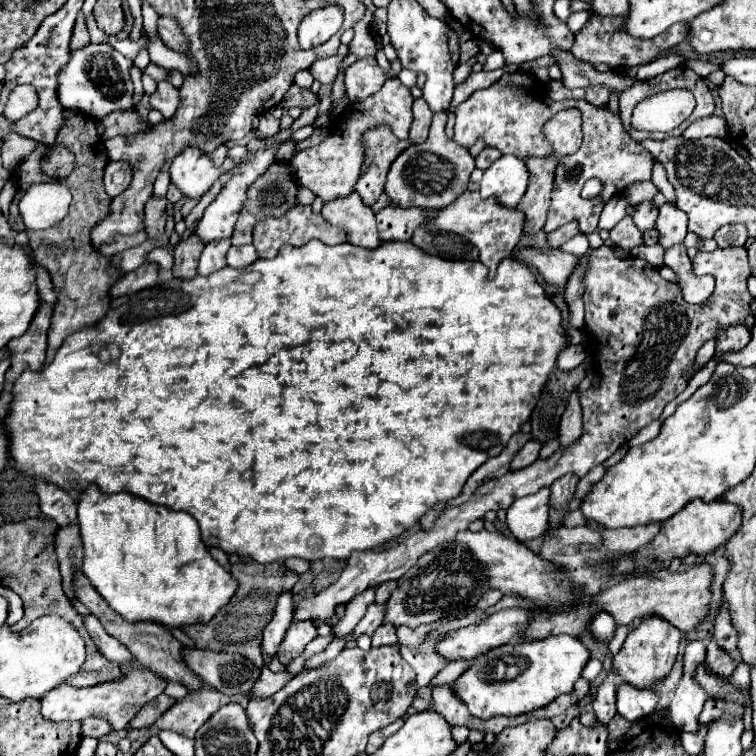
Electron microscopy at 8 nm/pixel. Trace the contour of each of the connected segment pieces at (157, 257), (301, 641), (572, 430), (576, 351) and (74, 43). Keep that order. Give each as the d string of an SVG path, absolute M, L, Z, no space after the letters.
M154 248L154 250L150 250L146 254L146 262L154 262L160 268L168 268L170 270L172 268L172 254L166 252L166 250L162 250L162 248Z
M306 620L306 622L292 622L292 626L288 628L286 632L286 638L284 642L280 644L278 648L278 660L282 666L288 666L296 656L302 654L304 646L316 638L316 624L312 620Z
M572 392L566 412L562 414L560 420L560 446L568 448L572 442L580 440L580 436L582 436L582 410L578 402L578 394Z
M568 346L560 356L558 356L558 368L560 370L574 370L582 360L586 358L586 346Z
M80 14L78 20L76 20L76 26L74 26L74 36L72 36L72 40L70 40L70 48L72 48L72 50L80 50L80 48L84 48L84 46L88 46L88 44L90 44L90 36L88 36L84 18L82 18L82 14Z

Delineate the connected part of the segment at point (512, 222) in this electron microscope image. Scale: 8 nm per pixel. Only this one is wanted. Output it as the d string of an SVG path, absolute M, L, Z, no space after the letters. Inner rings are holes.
M464 192L450 206L440 210L440 214L432 220L432 226L438 230L460 234L470 240L480 250L482 264L494 270L500 260L512 254L518 238L524 234L524 216L520 216L520 212L516 212L514 208L504 208L500 202L496 202L494 196L482 200L478 192Z

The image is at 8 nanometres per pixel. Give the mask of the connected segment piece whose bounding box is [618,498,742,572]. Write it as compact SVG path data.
M716 498L712 502L704 502L704 500L692 500L684 510L680 510L678 514L674 514L672 518L668 518L662 524L660 534L646 546L642 546L634 558L628 560L620 560L618 572L630 572L632 568L646 564L648 560L652 560L654 556L658 560L672 560L672 558L684 558L688 554L708 554L714 552L716 548L720 548L722 544L726 544L736 528L740 528L740 520L742 520L742 512L738 508L738 504L726 504L726 500Z

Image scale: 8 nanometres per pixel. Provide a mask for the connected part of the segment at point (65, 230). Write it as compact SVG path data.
M68 110L66 116L68 116L68 124L60 130L56 140L68 146L76 156L76 168L72 170L70 176L62 180L62 184L70 188L74 200L70 204L68 216L62 222L58 222L48 230L28 232L34 260L48 268L56 292L56 306L54 306L52 326L48 332L48 350L46 350L44 366L52 362L56 350L70 334L80 332L86 326L94 326L102 320L110 304L108 290L122 276L120 270L114 270L110 266L110 258L96 254L90 244L90 228L108 216L110 196L106 194L102 184L102 174L104 174L104 166L108 164L108 154L100 144L100 138L96 134L96 122L90 116L74 110Z

